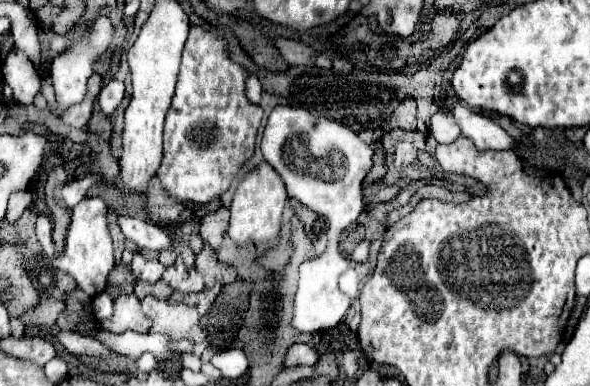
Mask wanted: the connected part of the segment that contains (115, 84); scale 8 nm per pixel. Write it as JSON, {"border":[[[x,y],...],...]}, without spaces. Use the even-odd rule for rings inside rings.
{"border":[[[109,80],[109,82],[103,86],[101,94],[99,94],[101,112],[103,112],[105,116],[113,116],[115,108],[121,104],[123,96],[125,96],[125,84],[119,82],[119,80]]]}

